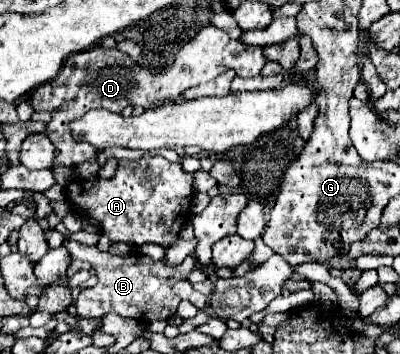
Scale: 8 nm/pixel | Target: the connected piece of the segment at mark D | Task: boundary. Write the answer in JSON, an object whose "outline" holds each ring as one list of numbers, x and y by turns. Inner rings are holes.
{"outline":[[213,25,203,27,191,41,187,41,179,49,175,61,161,71,143,69,137,63,127,65,127,67,95,67,95,57,99,55,99,49,103,49,103,47,95,47,93,51,87,51,83,55,71,55,63,63,59,75,53,81,31,91,29,101,31,101,33,109,51,113,51,123,47,123,47,137,57,147,57,157,53,161,55,165,77,167,83,161,97,159,99,151,91,143,73,141,71,131,69,131,69,123,79,119,81,115,85,115,87,109,111,109,115,113,121,113,121,109,125,109,125,105,159,107,165,101,181,95,185,89,201,85,205,81,211,81,213,77,217,77,219,73,223,73,227,69,235,69,239,77,255,77,267,63,261,47,247,47,247,45,231,39,225,31,221,31],[75,69,83,71,83,79,75,79]]}

